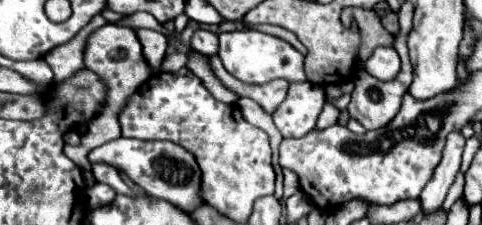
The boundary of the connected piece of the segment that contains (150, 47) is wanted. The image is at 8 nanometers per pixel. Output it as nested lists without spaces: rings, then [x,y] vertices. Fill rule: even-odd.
[[[137,28],[135,30],[137,36],[139,36],[139,42],[143,46],[143,56],[145,60],[155,68],[159,70],[159,64],[167,52],[167,38],[155,30],[147,30],[147,28]]]

